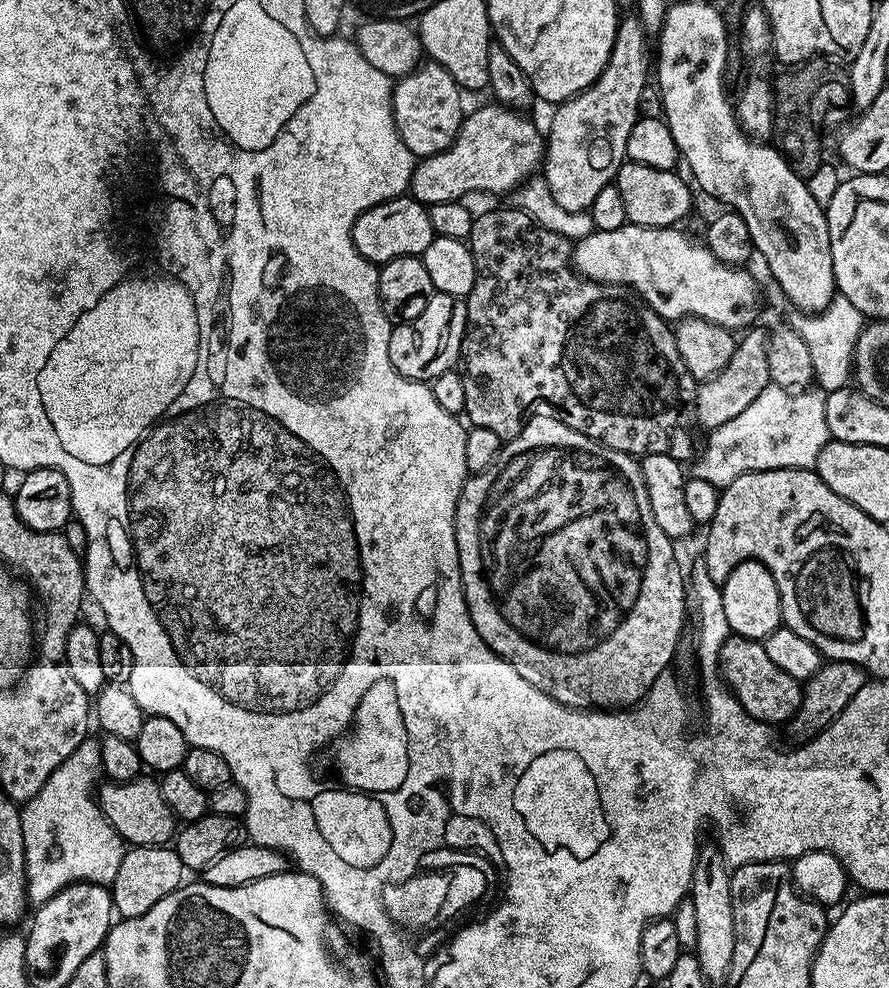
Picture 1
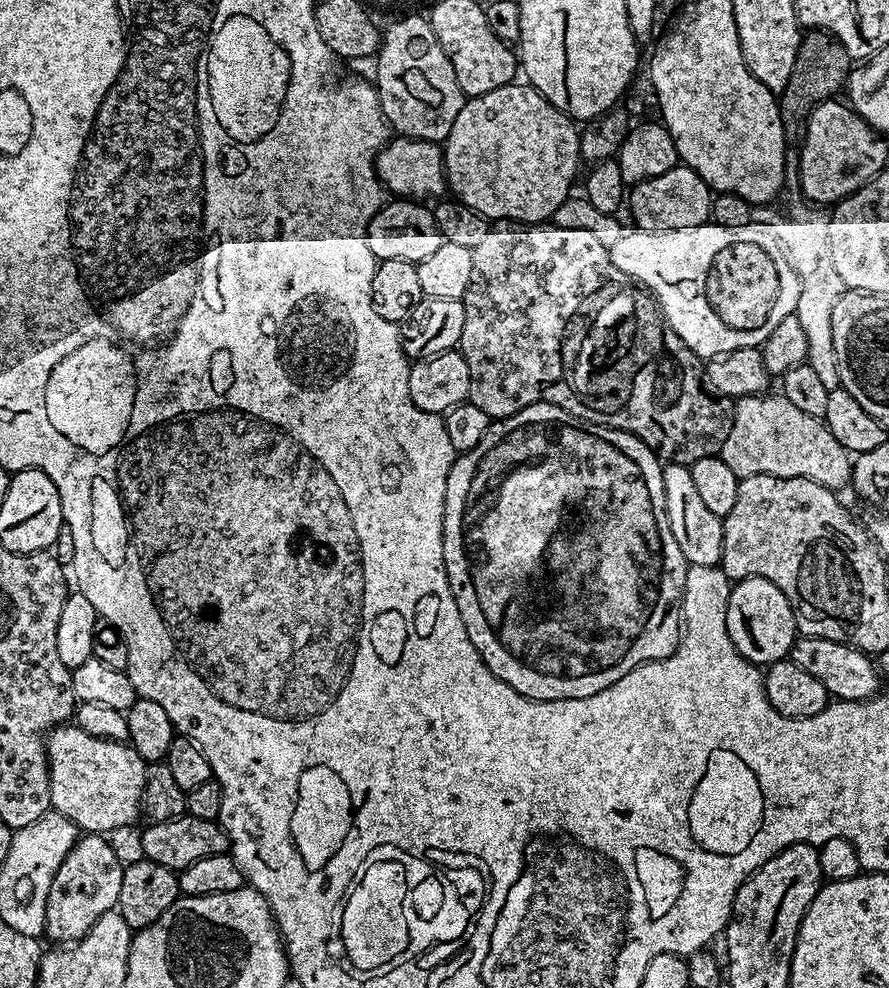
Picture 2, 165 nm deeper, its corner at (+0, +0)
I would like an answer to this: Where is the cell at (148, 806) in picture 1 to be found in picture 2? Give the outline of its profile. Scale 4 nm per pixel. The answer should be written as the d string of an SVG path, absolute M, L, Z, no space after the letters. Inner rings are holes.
M69 722L46 740L52 808L62 813L84 834L109 834L141 819L146 761L132 745L99 740Z

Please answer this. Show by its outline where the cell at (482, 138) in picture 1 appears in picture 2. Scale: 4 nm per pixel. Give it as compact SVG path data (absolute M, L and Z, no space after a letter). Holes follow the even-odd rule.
M527 82L498 86L498 90L490 90L490 94L465 99L458 118L454 118L454 126L450 126L447 140L443 141L442 151L447 191L492 222L542 224L551 221L558 206L570 198L568 191L582 165L580 132L572 117L556 109Z

